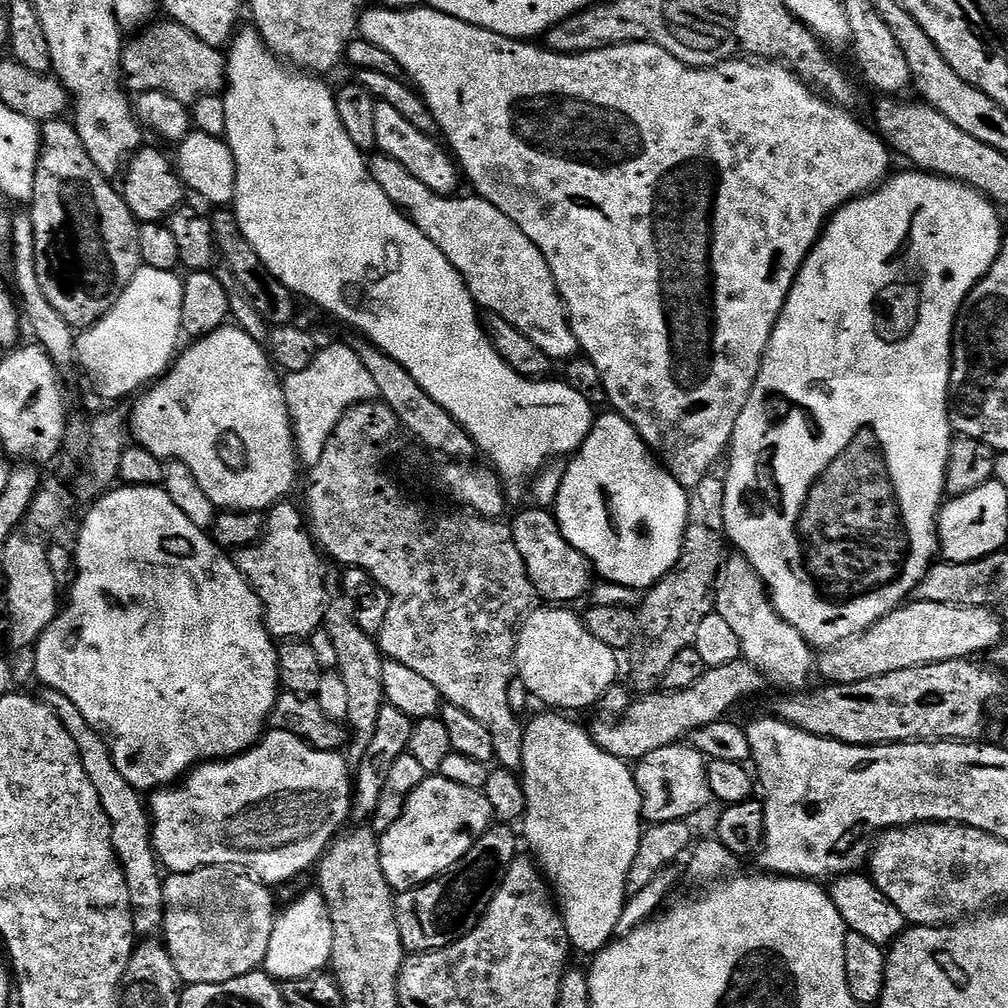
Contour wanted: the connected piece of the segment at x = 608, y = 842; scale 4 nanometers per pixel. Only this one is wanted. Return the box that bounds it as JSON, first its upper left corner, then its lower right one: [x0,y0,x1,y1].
[522,714,642,954]

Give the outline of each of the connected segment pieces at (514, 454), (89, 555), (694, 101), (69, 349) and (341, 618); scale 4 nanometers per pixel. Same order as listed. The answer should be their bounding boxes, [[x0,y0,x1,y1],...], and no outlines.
[[222,26,594,485],[34,486,282,794],[358,6,893,490],[12,215,78,370],[326,611,385,762]]

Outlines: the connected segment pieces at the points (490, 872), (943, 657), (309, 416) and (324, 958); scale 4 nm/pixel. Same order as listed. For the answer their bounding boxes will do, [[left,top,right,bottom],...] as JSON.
[[396,822,518,954],[818,599,1005,685],[282,342,378,468],[262,890,334,982]]

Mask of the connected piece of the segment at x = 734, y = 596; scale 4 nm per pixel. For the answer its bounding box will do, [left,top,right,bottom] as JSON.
[714,554,814,690]

